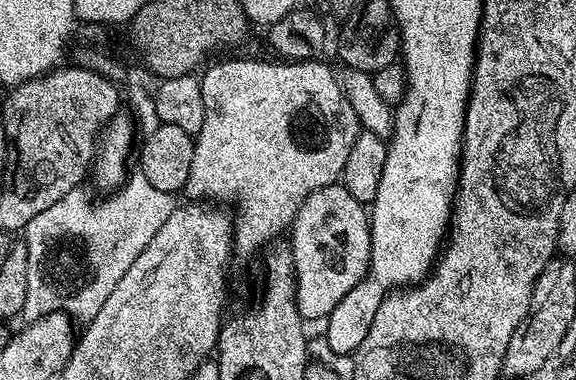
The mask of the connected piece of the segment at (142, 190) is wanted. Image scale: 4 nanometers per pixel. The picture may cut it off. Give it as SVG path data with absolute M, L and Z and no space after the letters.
M140 168L130 171L121 187L106 196L109 197L97 200L88 185L82 184L31 218L23 230L28 264L27 291L21 316L26 323L33 323L55 312L64 312L83 324L93 320L108 295L115 290L115 285L131 268L131 263L135 262L135 258L146 249L147 243L179 207L178 197L174 193L156 189Z

